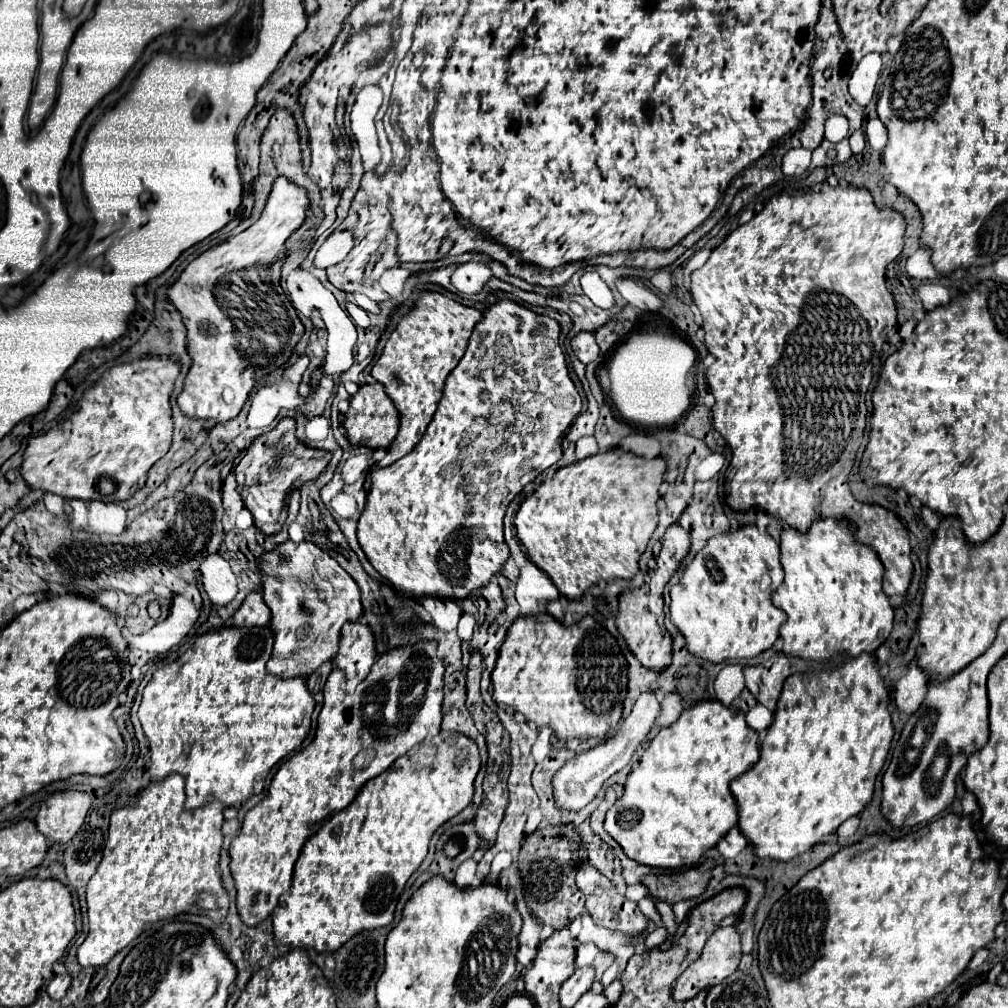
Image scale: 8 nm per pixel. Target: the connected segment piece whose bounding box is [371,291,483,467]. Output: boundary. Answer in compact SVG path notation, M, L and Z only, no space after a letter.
M425 291L417 305L401 319L397 329L391 333L379 361L373 365L371 375L383 383L387 395L399 411L399 433L387 449L387 455L377 467L387 467L397 459L413 451L421 441L437 403L443 395L443 385L451 369L461 361L473 327L481 321L483 313L475 307L461 305L441 293Z

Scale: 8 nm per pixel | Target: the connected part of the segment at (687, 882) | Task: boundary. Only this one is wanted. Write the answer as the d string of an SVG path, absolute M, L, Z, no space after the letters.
M687 869L687 871L679 871L671 875L641 877L641 883L647 887L649 897L667 901L667 903L699 897L705 891L707 881L709 881L709 869L703 873L699 869Z

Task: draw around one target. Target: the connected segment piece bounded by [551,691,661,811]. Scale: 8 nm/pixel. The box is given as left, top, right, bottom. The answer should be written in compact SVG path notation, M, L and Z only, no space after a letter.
M641 693L641 697L635 701L631 715L625 719L625 723L621 725L619 733L611 739L607 739L605 743L591 747L583 753L573 755L551 779L553 785L553 797L555 797L555 805L557 809L565 809L565 811L579 811L581 807L585 807L587 803L591 803L595 799L595 795L599 793L599 789L603 787L603 783L615 775L617 771L621 771L633 757L635 749L641 745L641 741L645 739L645 735L649 733L653 721L659 715L659 701L661 701L661 693Z

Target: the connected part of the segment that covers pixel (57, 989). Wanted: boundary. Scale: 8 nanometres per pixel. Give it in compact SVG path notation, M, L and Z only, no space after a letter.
M65 973L65 975L55 975L55 977L47 983L45 991L47 991L47 995L49 995L51 999L63 999L65 993L67 993L67 989L69 989L69 985L71 985L71 977L69 977L67 973Z

